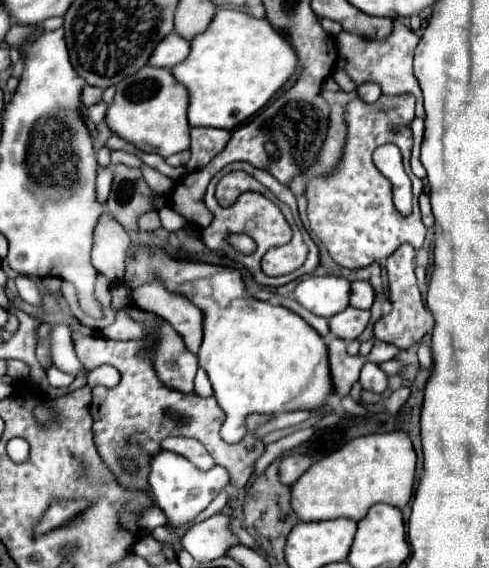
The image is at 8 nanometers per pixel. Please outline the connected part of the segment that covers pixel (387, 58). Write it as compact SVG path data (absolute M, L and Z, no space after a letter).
M394 21L394 31L388 39L382 41L364 41L356 35L350 35L346 31L342 31L336 37L336 45L342 57L346 57L346 73L350 75L350 79L360 85L364 81L376 81L382 87L382 93L386 95L400 95L400 93L410 93L416 97L416 117L424 119L424 107L422 107L422 91L418 85L418 79L412 71L412 57L414 57L414 49L418 45L418 35L404 27L400 21Z

